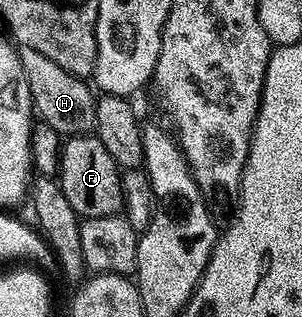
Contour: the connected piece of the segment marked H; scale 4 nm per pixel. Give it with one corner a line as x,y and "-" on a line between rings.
19,47
17,53
26,75
37,119
52,126
52,130
56,130
63,138
89,133
94,126
95,89
83,77
68,74
68,70
56,66
52,58
44,58
40,50

